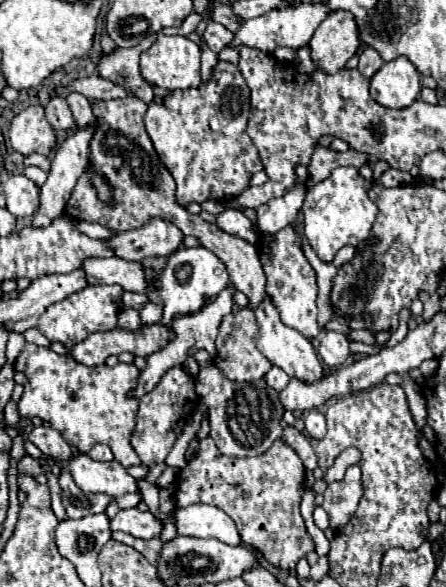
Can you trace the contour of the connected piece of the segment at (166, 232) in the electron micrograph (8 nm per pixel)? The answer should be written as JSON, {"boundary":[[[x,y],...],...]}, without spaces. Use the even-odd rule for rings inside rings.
{"boundary":[[[159,217],[147,221],[133,231],[117,233],[109,239],[117,257],[127,261],[143,261],[147,257],[167,257],[183,243],[183,231]]]}

